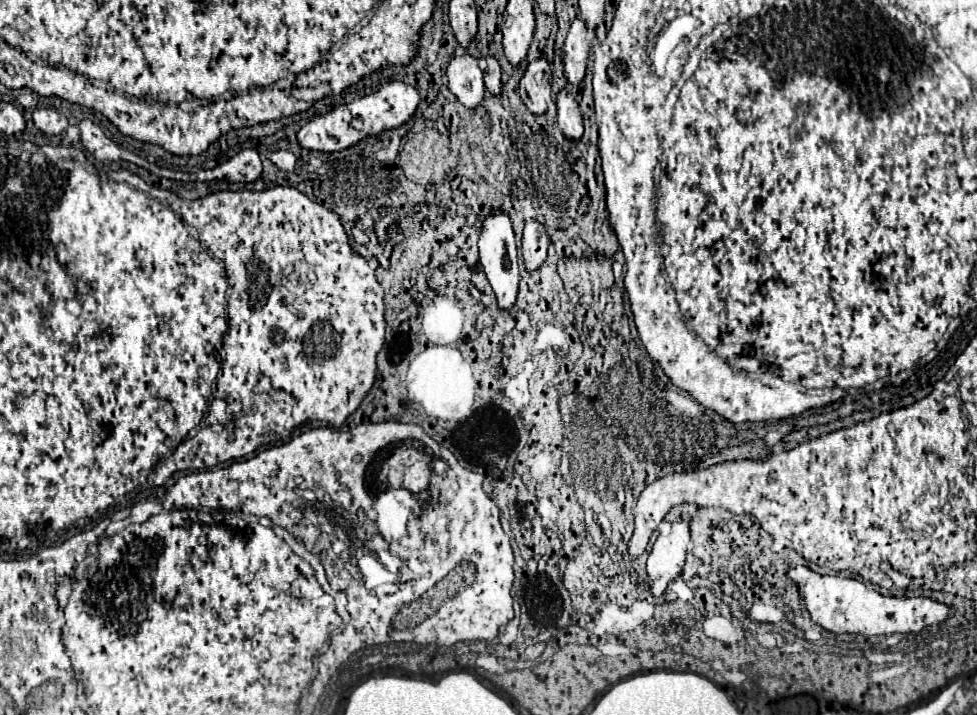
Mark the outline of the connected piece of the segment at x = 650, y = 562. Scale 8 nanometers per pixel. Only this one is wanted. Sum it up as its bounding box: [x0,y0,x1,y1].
[647,522,689,596]

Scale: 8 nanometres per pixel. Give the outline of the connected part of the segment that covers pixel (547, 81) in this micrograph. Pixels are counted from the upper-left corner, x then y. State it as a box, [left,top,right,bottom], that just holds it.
[519,58,551,116]

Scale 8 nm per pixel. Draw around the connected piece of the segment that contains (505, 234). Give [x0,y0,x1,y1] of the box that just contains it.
[479,212,519,310]

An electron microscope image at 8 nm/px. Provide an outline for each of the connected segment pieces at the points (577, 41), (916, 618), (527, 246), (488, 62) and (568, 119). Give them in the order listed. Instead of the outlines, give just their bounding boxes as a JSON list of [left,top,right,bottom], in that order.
[[563,18,589,84],[789,566,953,634],[521,220,551,272],[485,56,503,96],[557,90,583,140]]

